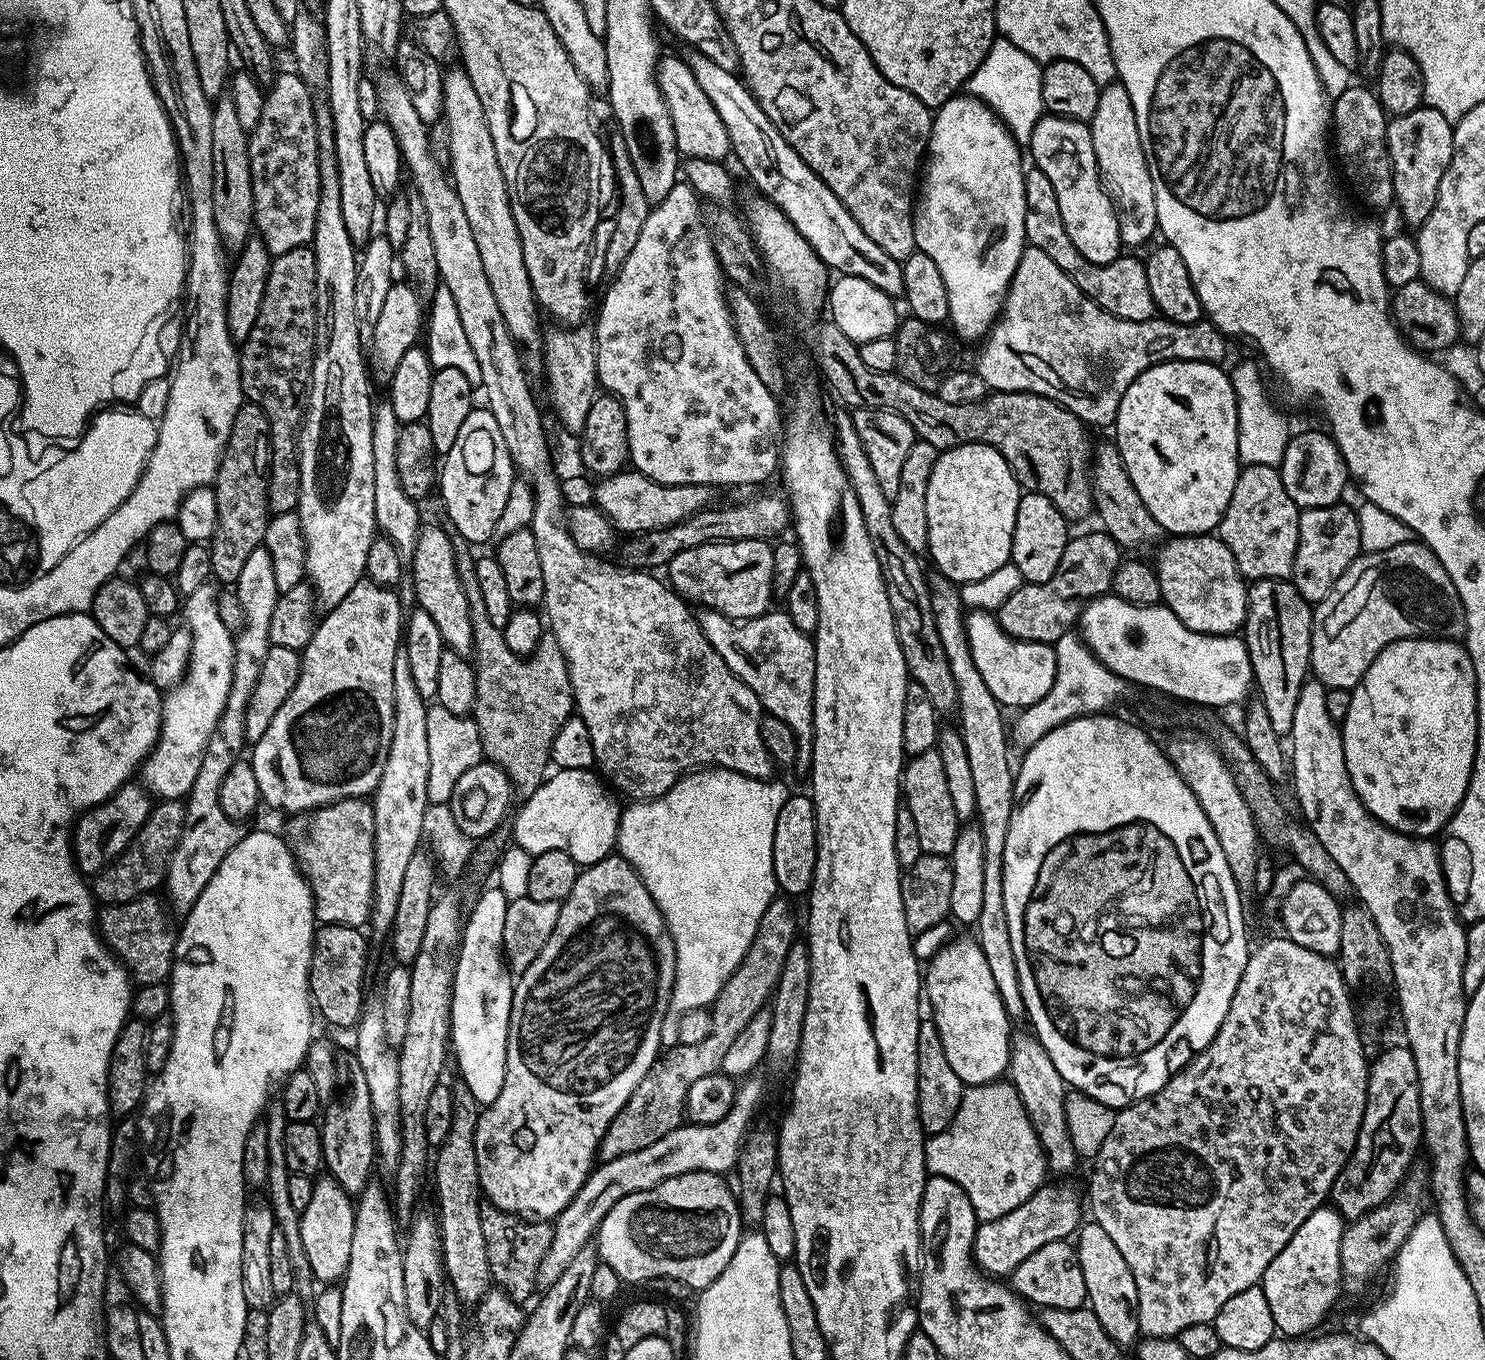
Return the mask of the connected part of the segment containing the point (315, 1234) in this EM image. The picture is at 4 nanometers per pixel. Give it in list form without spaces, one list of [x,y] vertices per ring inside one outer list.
[[[331,1178],[317,1179],[314,1183],[314,1194],[310,1194],[310,1203],[306,1210],[300,1212],[300,1233],[302,1234],[302,1250],[306,1250],[306,1262],[310,1262],[310,1270],[317,1281],[340,1282],[344,1279],[344,1271],[350,1262],[350,1242],[354,1242],[354,1214],[356,1206],[353,1197],[338,1182]]]

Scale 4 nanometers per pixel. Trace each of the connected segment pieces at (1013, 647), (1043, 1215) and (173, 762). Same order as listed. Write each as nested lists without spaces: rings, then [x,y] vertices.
[[[980,609],[969,611],[964,625],[974,664],[1001,707],[1008,710],[1029,708],[1049,693],[1056,677],[1055,655],[1051,647],[1007,635],[993,613]]]
[[[1048,1182],[1041,1186],[1033,1196],[1026,1198],[1026,1202],[1022,1202],[1022,1206],[1018,1206],[1018,1210],[1010,1210],[1010,1214],[997,1220],[977,1223],[972,1247],[972,1258],[976,1261],[976,1267],[992,1278],[1011,1277],[1012,1271],[1022,1262],[1026,1262],[1026,1258],[1030,1258],[1030,1254],[1034,1254],[1034,1250],[1038,1250],[1050,1242],[1068,1240],[1079,1229],[1082,1223],[1080,1200],[1082,1204],[1081,1193],[1079,1196],[1070,1185]]]
[[[211,583],[198,586],[198,590],[194,590],[194,594],[183,597],[182,600],[182,614],[184,612],[184,620],[186,623],[187,631],[192,633],[192,649],[188,655],[188,668],[184,672],[184,677],[181,678],[180,683],[173,686],[173,688],[167,689],[166,695],[163,697],[160,706],[160,736],[156,739],[156,747],[152,749],[148,754],[147,760],[142,765],[142,776],[144,772],[144,780],[142,784],[145,789],[153,797],[160,800],[184,800],[187,797],[189,790],[194,786],[194,778],[198,778],[198,766],[202,766],[202,756],[204,754],[204,747],[208,745],[208,739],[210,734],[214,734],[214,730],[218,726],[218,718],[222,718],[222,710],[226,708],[226,698],[230,696],[230,682],[232,681],[232,670],[234,668],[234,650],[236,645],[234,643],[234,632],[226,628],[222,618],[219,617],[219,602],[217,600],[217,589],[212,589]]]

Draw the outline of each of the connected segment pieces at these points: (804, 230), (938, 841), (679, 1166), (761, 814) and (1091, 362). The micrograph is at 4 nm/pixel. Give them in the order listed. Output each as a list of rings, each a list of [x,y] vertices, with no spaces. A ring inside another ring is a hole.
[[[692,50],[687,54],[686,62],[694,78],[698,78],[698,86],[702,86],[714,110],[718,110],[722,126],[726,126],[731,151],[734,156],[736,152],[741,166],[756,183],[755,191],[783,210],[786,218],[790,218],[794,230],[798,230],[798,234],[810,242],[820,261],[833,273],[866,278],[866,282],[878,286],[878,290],[888,296],[903,297],[903,263],[890,258],[890,254],[886,254],[886,250],[882,250],[882,246],[873,242],[870,234],[866,234],[866,230],[854,222],[850,210],[842,206],[838,194],[834,194],[834,190],[830,190],[830,186],[826,186],[826,182],[822,182],[822,178],[818,178],[810,166],[806,166],[806,162],[802,162],[790,142],[782,138],[778,126],[770,122],[766,110],[762,110],[747,83],[736,72],[722,70],[722,66],[710,62],[701,52]]]
[[[923,752],[905,763],[902,773],[902,800],[910,814],[914,814],[918,839],[922,842],[922,853],[951,857],[962,824],[954,814],[954,802],[950,798],[950,789],[946,783],[946,773],[939,752]]]
[[[745,1079],[737,1087],[736,1100],[730,1106],[730,1114],[726,1114],[726,1118],[713,1124],[675,1128],[670,1130],[670,1134],[658,1138],[658,1142],[653,1142],[651,1146],[642,1146],[642,1150],[634,1154],[622,1154],[622,1158],[597,1163],[584,1185],[578,1190],[578,1194],[574,1194],[572,1201],[559,1212],[552,1224],[550,1250],[546,1250],[546,1258],[542,1258],[538,1266],[537,1289],[543,1290],[558,1282],[559,1275],[562,1274],[562,1270],[566,1270],[566,1266],[570,1266],[574,1254],[578,1254],[578,1250],[589,1245],[602,1218],[606,1218],[606,1214],[615,1204],[622,1202],[622,1198],[635,1192],[650,1190],[666,1182],[666,1178],[674,1178],[678,1174],[731,1173],[735,1169],[736,1159],[740,1157],[740,1147],[744,1144],[744,1138],[753,1127],[752,1119],[760,1108],[760,1099],[764,1096],[764,1084],[756,1079]]]
[[[711,766],[693,770],[687,776],[682,776],[675,786],[657,800],[642,800],[632,802],[620,813],[620,825],[617,828],[615,851],[622,859],[633,868],[646,886],[646,890],[654,898],[658,910],[668,924],[670,934],[674,938],[676,947],[676,977],[672,987],[670,1009],[677,1017],[685,1016],[695,1008],[708,1008],[718,998],[722,986],[726,986],[728,979],[738,970],[738,966],[746,958],[750,946],[754,942],[754,934],[758,930],[758,922],[762,922],[762,914],[766,906],[777,899],[776,875],[772,873],[772,851],[774,850],[774,826],[778,822],[778,810],[787,802],[790,789],[784,784],[779,784],[776,778],[755,780],[746,774],[738,774],[734,770],[713,768]]]
[[[1028,246],[1025,247],[1022,258],[1018,262],[1018,270],[1014,270],[1014,278],[1010,282],[1007,292],[1004,293],[1004,299],[1000,305],[996,322],[992,325],[986,339],[979,345],[979,347],[981,346],[980,357],[977,358],[976,364],[974,364],[974,371],[988,383],[988,387],[992,392],[1033,392],[1056,401],[1063,408],[1068,409],[1069,412],[1073,412],[1079,420],[1084,421],[1085,425],[1108,424],[1108,426],[1112,426],[1116,422],[1118,406],[1122,402],[1122,394],[1126,394],[1130,382],[1134,382],[1134,378],[1138,378],[1138,374],[1142,374],[1147,368],[1153,368],[1156,364],[1165,364],[1167,360],[1193,360],[1194,362],[1215,364],[1223,361],[1224,344],[1226,344],[1225,337],[1221,336],[1219,330],[1213,328],[1207,322],[1176,324],[1172,320],[1163,318],[1153,318],[1151,320],[1123,320],[1118,318],[1114,314],[1099,308],[1089,296],[1085,296],[1084,291],[1073,282],[1072,277],[1067,276],[1061,270],[1058,262],[1054,262],[1054,258],[1050,258],[1050,254],[1046,254],[1040,248]]]

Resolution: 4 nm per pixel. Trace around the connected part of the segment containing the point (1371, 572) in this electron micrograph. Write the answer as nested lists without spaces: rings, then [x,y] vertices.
[[[1423,542],[1390,546],[1383,552],[1370,552],[1356,557],[1332,587],[1332,593],[1315,605],[1312,613],[1312,659],[1310,672],[1324,687],[1353,689],[1378,653],[1399,640],[1432,638],[1459,641],[1468,631],[1462,598],[1450,582],[1450,574]]]

